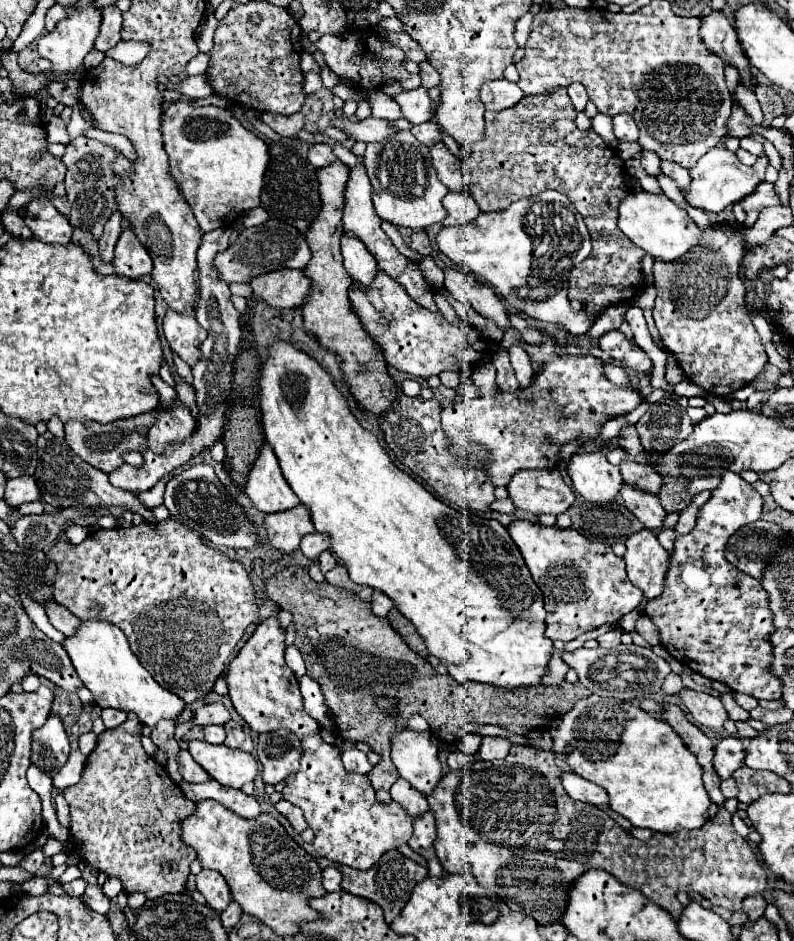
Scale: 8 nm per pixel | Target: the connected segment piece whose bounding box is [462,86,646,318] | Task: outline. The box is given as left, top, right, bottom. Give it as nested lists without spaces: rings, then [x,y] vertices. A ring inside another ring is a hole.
[[[564,86],[550,94],[536,94],[524,96],[516,106],[502,112],[486,112],[486,138],[476,144],[474,148],[462,148],[462,168],[470,176],[470,194],[478,202],[482,212],[498,212],[506,210],[512,202],[520,198],[530,198],[542,190],[558,190],[566,194],[572,204],[584,216],[584,222],[592,234],[592,254],[574,266],[570,272],[570,288],[568,298],[580,300],[584,304],[584,312],[590,318],[596,318],[610,306],[618,306],[622,302],[632,302],[638,296],[638,290],[644,282],[640,262],[644,258],[644,250],[634,246],[620,230],[618,230],[618,206],[622,198],[626,198],[632,190],[626,184],[624,174],[624,160],[618,156],[616,150],[608,148],[606,144],[594,144],[594,136],[590,132],[580,130],[572,118],[576,118],[576,110],[570,102],[570,96]]]

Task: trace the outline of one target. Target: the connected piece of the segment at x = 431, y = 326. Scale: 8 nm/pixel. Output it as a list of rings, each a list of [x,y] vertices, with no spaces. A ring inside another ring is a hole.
[[[378,272],[370,292],[366,294],[360,292],[356,284],[352,284],[350,300],[356,314],[362,318],[366,332],[376,340],[376,344],[382,346],[386,362],[402,372],[420,378],[430,378],[444,370],[466,372],[470,362],[476,362],[484,354],[486,338],[468,340],[464,326],[452,326],[444,320],[442,314],[434,314],[418,306],[408,296],[408,292],[384,272]],[[474,354],[478,354],[478,358],[474,358]]]

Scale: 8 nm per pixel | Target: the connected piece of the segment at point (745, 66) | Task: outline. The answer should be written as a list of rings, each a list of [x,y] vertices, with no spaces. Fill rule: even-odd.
[[[714,10],[706,18],[702,18],[700,38],[704,40],[708,50],[712,50],[722,60],[726,60],[738,68],[740,80],[746,86],[750,86],[750,88],[756,86],[756,82],[750,80],[750,64],[748,64],[748,58],[742,54],[742,46],[738,42],[736,30],[734,30],[732,22],[724,16],[722,10]]]

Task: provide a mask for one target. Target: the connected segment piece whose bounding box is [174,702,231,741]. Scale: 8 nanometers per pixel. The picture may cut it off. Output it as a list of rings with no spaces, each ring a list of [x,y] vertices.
[[[222,703],[204,705],[195,711],[195,715],[191,720],[177,724],[174,737],[179,741],[188,730],[195,726],[224,725],[230,719],[230,713]]]

